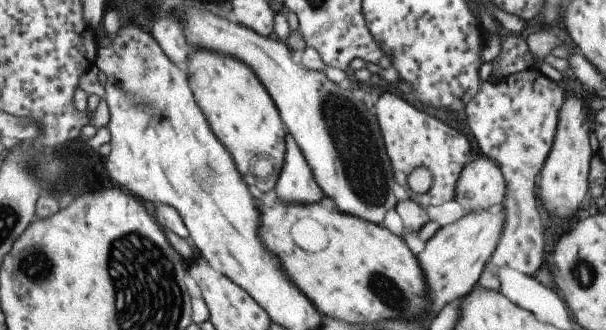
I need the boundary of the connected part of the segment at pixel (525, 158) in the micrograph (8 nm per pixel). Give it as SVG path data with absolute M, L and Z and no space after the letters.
M533 66L528 70L508 74L493 84L481 82L476 95L462 110L468 130L482 154L498 166L505 181L505 198L502 203L505 218L501 235L474 288L497 292L499 281L495 271L508 267L531 276L542 264L544 236L534 200L536 181L553 146L563 97L558 84Z

